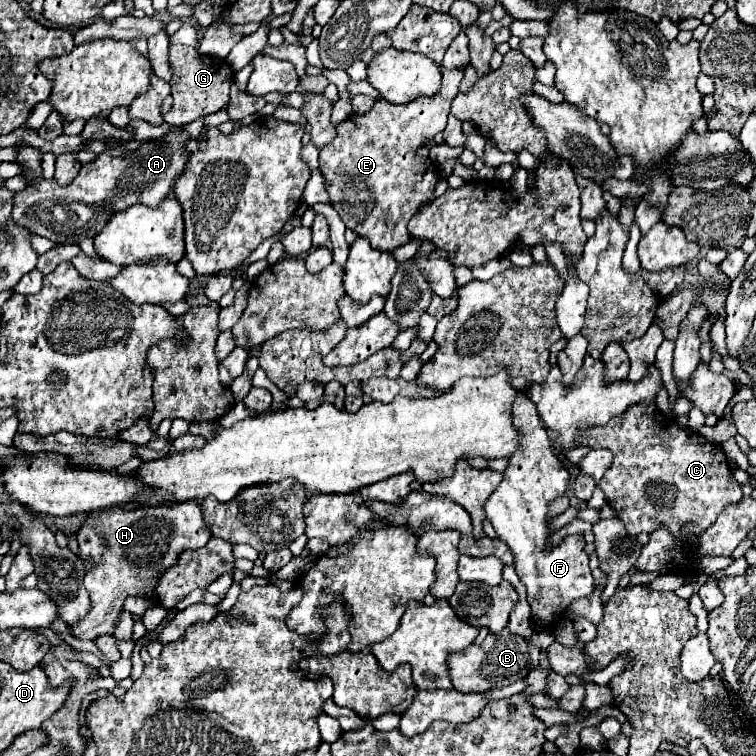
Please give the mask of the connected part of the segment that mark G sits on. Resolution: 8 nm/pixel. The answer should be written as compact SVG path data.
M170 45L170 63L174 67L174 77L170 83L174 103L172 109L164 115L168 125L188 125L202 115L220 111L224 103L228 103L234 71L224 59L204 55L198 49L188 49L186 45Z

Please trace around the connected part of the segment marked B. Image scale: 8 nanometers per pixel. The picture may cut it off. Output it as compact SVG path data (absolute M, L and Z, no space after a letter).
M506 627L500 635L490 633L482 641L482 645L470 645L462 653L452 653L452 657L448 657L448 667L450 667L450 679L454 683L454 689L460 693L480 693L492 687L506 687L528 675L530 671L528 643L524 637L512 633Z

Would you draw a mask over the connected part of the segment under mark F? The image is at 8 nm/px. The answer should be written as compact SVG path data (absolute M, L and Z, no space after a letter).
M516 397L512 407L514 425L522 431L520 449L510 457L504 479L486 501L484 511L498 537L506 541L514 553L516 573L524 583L532 605L532 621L546 629L556 615L567 609L570 601L592 595L594 579L588 565L590 557L584 551L584 535L566 535L558 545L548 545L548 539L552 537L550 519L546 517L548 503L566 493L570 487L570 475L552 447L536 405L526 397Z

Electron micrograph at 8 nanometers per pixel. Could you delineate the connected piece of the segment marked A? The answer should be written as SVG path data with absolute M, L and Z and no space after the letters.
M178 127L162 139L142 143L142 147L132 153L118 157L100 153L94 161L82 165L72 185L58 185L54 179L44 179L38 187L26 187L14 193L12 221L52 243L80 243L86 237L96 237L116 209L126 209L126 205L134 205L136 201L158 203L172 193L176 179L184 173L184 167L188 167L190 153L184 151L188 139L188 131Z

